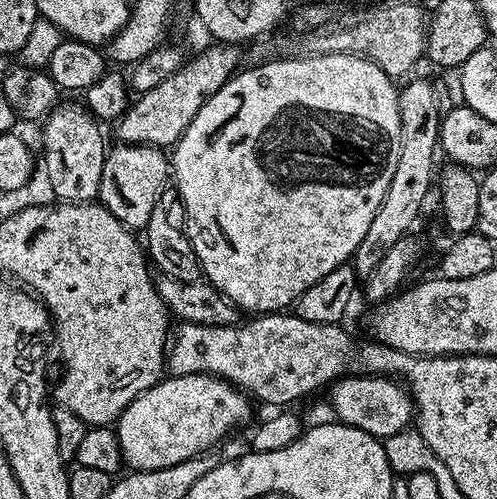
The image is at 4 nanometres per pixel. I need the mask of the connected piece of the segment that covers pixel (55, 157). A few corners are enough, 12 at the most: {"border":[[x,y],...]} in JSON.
{"border":[[80,101],[44,119],[53,198],[92,202],[107,153]]}

